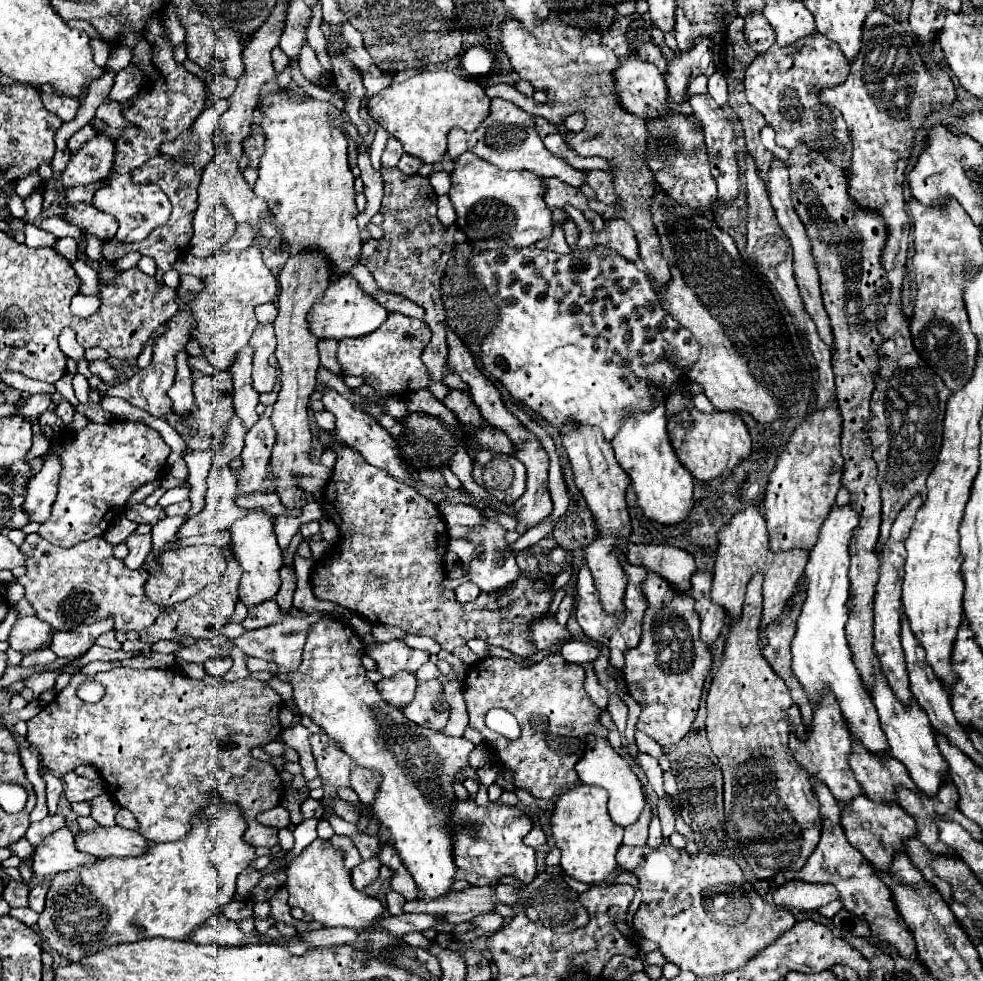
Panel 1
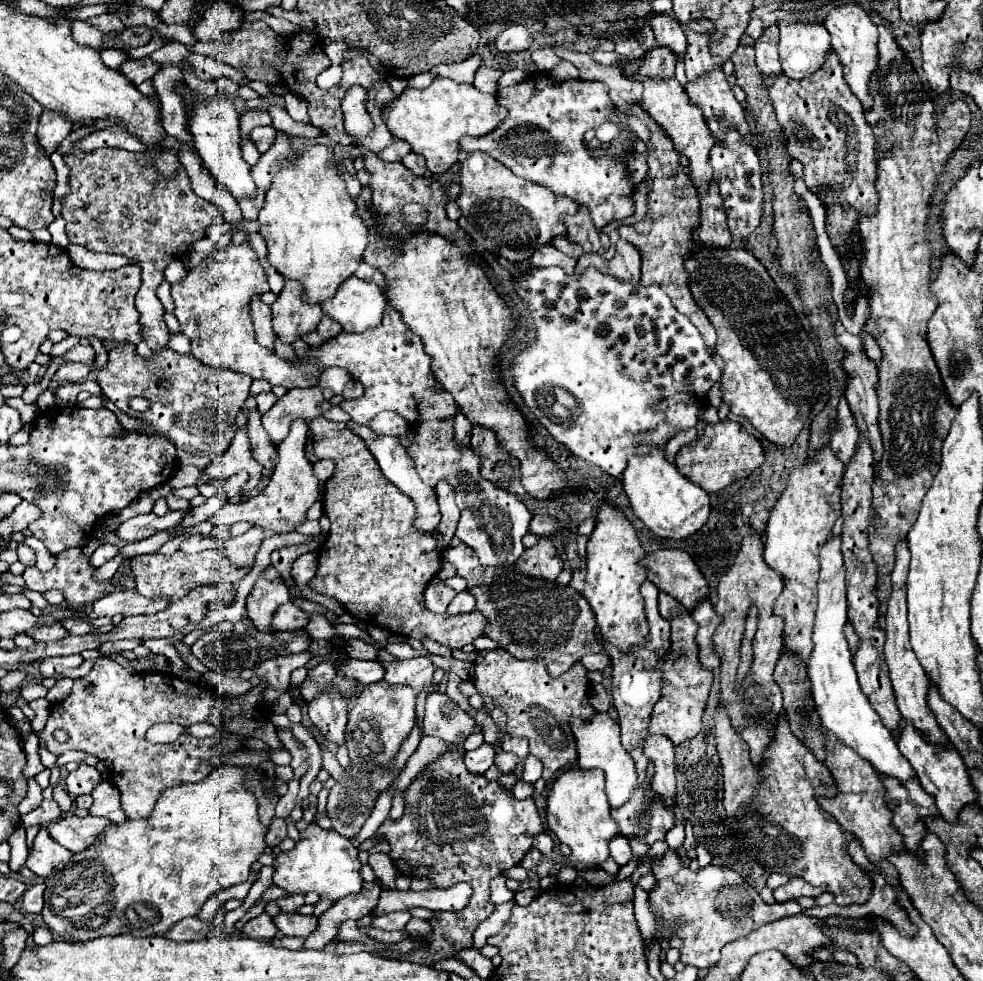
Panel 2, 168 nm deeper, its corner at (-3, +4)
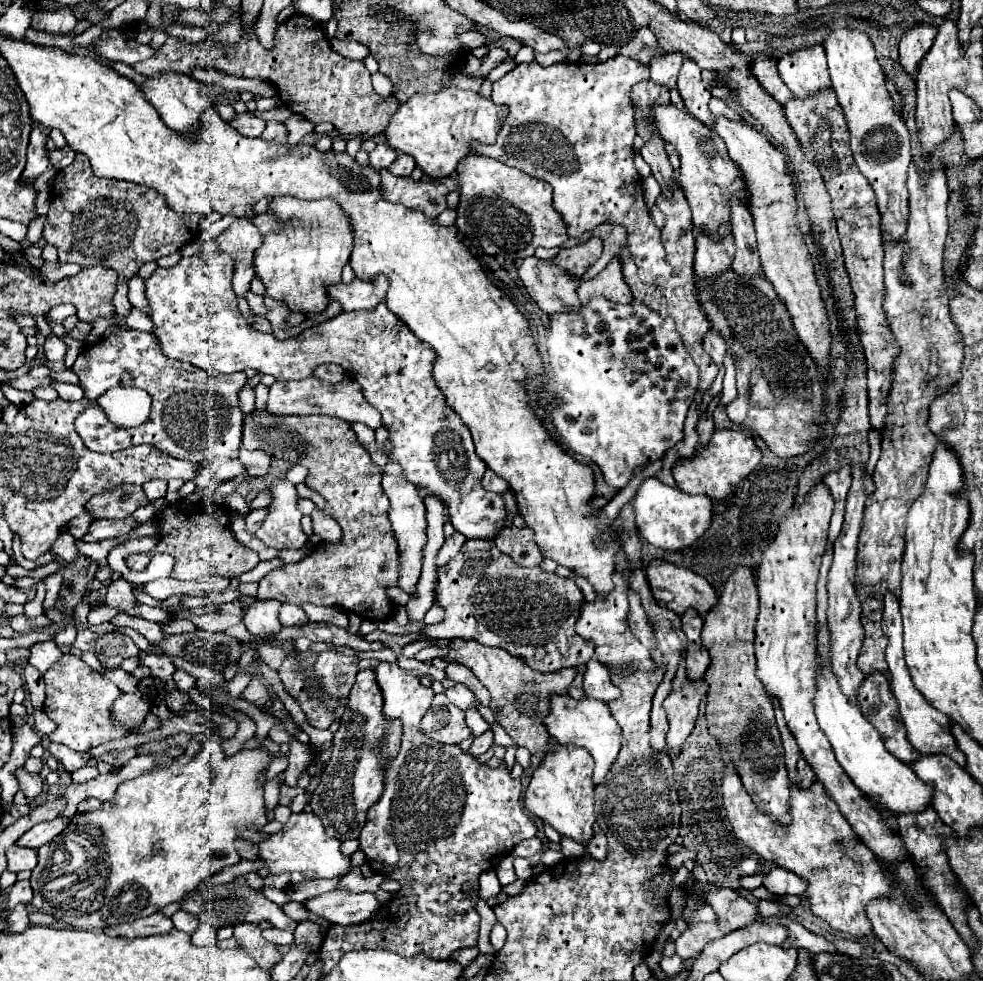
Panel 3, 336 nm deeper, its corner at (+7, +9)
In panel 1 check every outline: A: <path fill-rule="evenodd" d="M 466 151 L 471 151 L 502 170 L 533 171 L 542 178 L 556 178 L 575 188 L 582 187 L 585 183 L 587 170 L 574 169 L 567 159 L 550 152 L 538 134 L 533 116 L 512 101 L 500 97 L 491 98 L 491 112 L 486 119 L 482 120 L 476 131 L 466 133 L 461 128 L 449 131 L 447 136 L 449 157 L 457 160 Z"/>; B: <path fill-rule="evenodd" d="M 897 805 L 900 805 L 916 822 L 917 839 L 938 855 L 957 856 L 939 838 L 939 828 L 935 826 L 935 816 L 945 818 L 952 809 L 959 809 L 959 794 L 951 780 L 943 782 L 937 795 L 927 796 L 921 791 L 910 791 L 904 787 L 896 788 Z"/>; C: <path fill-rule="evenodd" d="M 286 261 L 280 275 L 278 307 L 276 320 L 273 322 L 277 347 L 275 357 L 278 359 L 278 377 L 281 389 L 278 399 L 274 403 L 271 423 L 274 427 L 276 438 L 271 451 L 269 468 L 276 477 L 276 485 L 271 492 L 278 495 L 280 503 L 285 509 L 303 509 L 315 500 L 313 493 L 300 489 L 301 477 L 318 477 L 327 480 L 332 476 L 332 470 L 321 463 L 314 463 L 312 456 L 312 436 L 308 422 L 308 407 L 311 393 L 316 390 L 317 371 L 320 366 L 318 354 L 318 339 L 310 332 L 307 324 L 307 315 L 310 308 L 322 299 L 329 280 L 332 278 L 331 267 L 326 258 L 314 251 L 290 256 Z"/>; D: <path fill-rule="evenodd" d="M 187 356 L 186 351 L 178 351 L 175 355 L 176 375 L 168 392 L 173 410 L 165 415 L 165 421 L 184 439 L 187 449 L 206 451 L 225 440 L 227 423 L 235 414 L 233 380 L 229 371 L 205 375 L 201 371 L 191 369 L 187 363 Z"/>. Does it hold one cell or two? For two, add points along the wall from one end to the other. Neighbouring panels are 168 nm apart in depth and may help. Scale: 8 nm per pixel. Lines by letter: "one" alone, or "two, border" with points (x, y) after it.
A: one
B: one
C: one
D: two, border (191, 369), (190, 377), (192, 379), (194, 408), (181, 415), (172, 410)

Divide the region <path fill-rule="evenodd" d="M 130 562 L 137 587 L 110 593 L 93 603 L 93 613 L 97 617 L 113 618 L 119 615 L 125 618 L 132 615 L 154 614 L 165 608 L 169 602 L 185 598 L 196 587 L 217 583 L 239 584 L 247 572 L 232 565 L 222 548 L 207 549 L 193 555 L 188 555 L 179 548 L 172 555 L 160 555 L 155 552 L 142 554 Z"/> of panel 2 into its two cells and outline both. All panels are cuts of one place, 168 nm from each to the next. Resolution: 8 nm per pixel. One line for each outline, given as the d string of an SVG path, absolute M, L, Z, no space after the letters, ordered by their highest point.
M179 548L172 555L160 555L155 552L142 554L142 556L134 557L130 562L130 568L137 584L135 590L138 594L149 599L166 598L170 602L185 598L191 590L199 586L217 583L239 584L247 572L232 565L222 548L207 549L193 555L188 555Z
M126 589L110 593L93 603L93 613L97 617L130 617L140 614L154 614L169 603L166 598L149 599L138 594L135 589Z

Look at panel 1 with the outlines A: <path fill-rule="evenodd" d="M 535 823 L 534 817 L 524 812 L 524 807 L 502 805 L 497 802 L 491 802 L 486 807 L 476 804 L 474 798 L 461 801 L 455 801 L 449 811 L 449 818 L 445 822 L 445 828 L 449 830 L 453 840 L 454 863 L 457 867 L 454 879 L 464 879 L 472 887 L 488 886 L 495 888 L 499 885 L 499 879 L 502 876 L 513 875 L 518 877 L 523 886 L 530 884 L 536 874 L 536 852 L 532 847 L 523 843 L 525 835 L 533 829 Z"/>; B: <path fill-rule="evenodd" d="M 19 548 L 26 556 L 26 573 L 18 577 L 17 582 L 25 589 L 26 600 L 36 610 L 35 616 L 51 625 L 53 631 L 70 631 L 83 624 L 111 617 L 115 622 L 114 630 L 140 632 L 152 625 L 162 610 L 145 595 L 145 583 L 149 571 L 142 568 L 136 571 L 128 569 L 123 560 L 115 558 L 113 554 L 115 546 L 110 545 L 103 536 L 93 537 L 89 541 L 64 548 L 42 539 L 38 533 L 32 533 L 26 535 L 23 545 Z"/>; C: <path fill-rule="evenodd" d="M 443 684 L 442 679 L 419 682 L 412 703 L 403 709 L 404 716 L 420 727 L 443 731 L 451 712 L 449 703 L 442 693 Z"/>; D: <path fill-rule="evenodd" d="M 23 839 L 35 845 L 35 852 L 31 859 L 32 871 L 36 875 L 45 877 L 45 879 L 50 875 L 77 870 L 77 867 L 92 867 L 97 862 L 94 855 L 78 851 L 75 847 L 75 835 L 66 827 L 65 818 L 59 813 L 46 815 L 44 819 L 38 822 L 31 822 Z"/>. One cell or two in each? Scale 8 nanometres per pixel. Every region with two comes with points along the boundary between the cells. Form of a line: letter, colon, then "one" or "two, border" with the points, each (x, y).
A: one
B: one
C: one
D: two, border (65, 826), (53, 830), (35, 846)

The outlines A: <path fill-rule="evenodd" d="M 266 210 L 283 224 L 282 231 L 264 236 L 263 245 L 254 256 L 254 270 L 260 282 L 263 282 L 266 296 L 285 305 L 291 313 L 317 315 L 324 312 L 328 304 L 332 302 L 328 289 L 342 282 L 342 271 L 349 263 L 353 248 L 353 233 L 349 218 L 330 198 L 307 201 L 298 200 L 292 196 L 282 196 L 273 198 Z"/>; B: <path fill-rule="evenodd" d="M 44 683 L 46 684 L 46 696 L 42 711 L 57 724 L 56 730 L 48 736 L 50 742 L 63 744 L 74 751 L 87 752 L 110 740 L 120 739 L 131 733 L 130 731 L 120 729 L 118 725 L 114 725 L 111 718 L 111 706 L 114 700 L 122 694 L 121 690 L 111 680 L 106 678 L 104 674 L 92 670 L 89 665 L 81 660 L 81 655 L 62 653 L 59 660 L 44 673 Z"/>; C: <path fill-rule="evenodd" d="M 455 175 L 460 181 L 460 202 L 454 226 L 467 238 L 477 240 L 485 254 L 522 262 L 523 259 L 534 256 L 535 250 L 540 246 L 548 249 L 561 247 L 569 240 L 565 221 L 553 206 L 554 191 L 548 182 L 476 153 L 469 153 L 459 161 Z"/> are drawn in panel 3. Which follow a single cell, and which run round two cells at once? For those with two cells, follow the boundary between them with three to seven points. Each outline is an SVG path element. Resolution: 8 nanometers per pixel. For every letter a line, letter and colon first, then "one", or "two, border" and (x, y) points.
A: one
B: one
C: one

